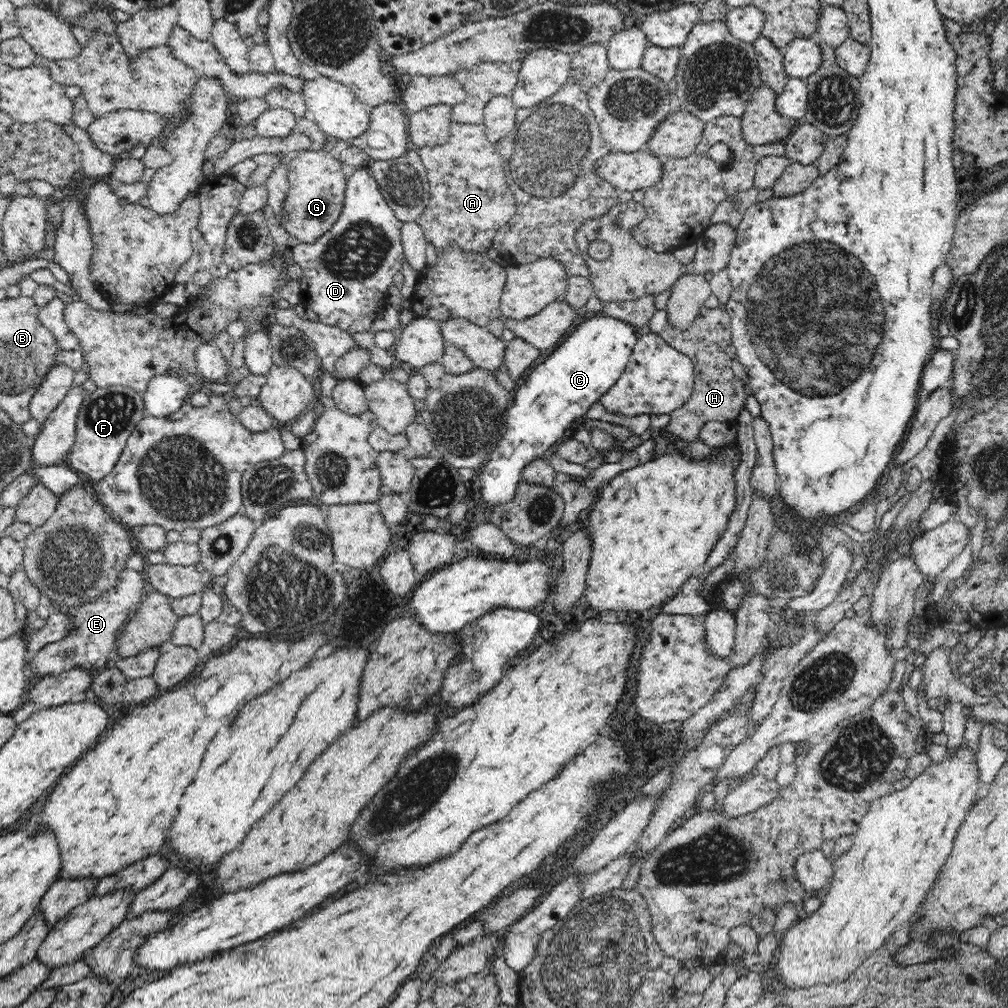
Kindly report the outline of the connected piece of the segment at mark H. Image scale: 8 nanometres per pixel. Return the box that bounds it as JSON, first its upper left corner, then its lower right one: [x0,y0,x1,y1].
[652,306,747,460]

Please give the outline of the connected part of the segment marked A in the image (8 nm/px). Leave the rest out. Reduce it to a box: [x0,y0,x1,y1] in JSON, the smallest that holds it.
[416,123,516,255]

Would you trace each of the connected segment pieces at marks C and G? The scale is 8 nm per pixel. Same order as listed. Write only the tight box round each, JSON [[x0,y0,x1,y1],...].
[[480,314,640,508],[281,147,347,243]]

